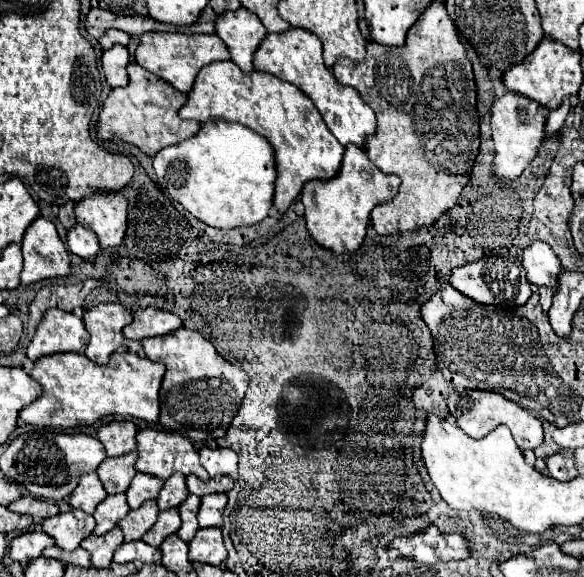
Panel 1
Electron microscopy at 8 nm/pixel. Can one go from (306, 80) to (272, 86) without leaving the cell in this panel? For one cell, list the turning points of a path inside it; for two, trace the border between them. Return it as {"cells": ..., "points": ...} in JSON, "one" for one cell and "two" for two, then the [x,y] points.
{"cells":"two","points":[[254,69],[270,72],[281,80],[295,84],[297,88],[300,88],[300,91],[305,92],[317,107],[332,135],[346,147]]}

